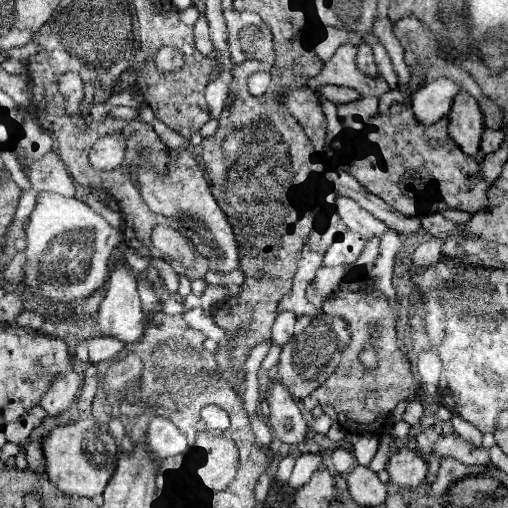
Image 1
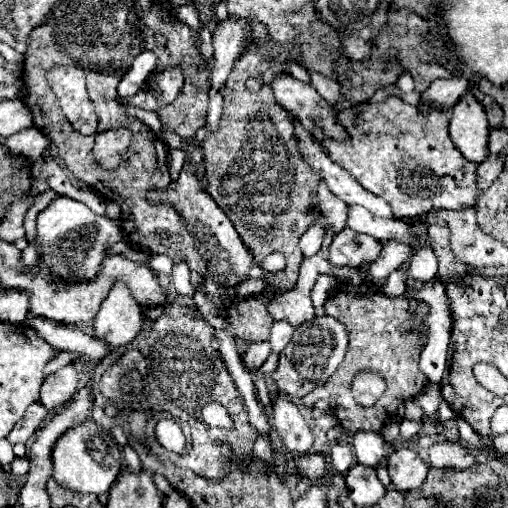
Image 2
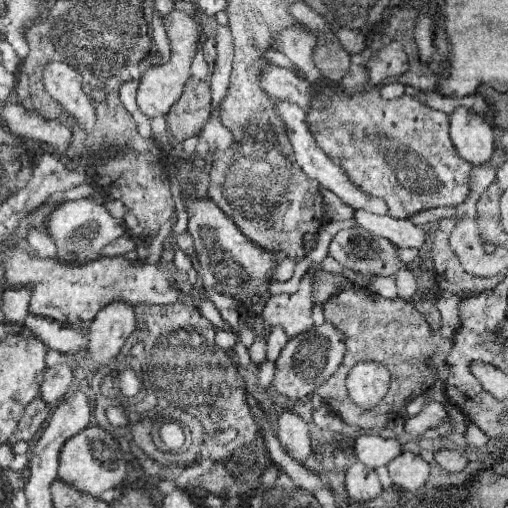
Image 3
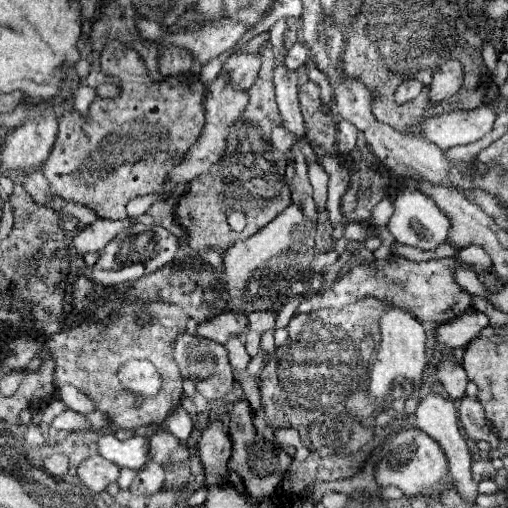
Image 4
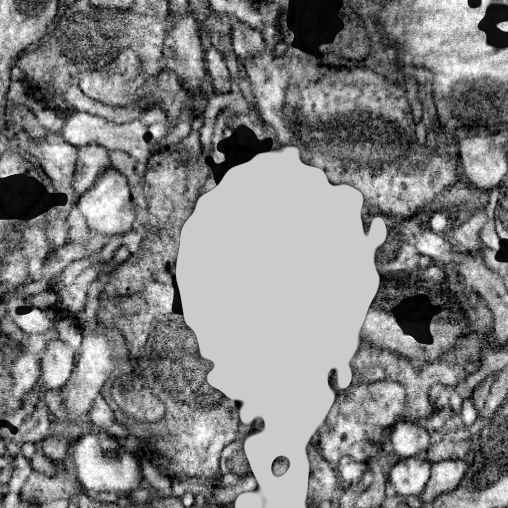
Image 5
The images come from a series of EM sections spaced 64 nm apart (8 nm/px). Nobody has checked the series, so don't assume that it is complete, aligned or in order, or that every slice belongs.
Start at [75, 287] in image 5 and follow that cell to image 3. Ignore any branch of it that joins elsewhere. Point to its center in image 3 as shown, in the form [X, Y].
[71, 294]

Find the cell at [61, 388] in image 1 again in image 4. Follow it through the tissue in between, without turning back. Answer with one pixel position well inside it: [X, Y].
[453, 376]

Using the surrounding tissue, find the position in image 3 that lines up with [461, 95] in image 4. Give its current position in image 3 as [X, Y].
[46, 95]

